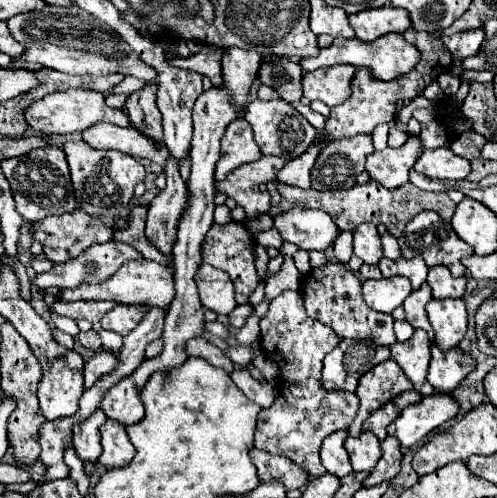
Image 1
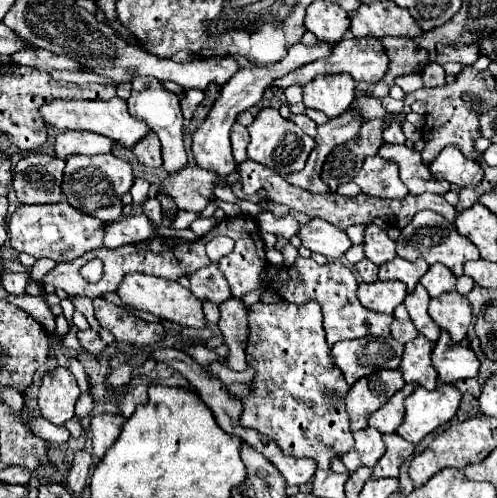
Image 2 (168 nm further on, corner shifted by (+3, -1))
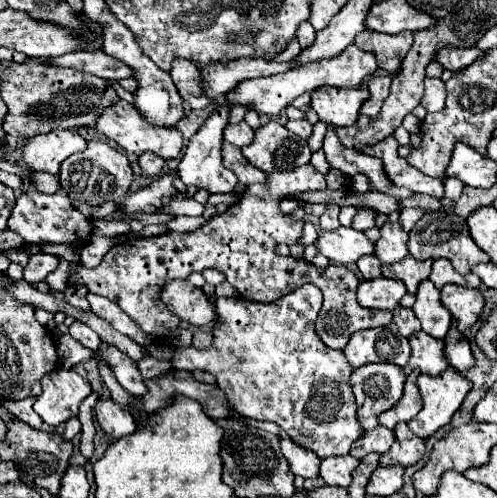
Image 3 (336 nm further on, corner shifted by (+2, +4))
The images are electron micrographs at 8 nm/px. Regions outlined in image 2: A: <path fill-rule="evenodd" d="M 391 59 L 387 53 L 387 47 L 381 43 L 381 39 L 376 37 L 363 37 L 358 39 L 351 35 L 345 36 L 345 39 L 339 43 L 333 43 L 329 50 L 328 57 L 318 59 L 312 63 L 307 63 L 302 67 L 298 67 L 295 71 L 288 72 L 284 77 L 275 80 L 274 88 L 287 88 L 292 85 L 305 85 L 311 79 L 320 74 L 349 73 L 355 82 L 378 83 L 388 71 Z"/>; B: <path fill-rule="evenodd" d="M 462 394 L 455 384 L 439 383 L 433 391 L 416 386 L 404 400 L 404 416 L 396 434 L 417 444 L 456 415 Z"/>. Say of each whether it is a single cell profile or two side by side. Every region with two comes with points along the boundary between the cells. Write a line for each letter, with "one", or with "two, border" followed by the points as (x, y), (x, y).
A: one
B: one

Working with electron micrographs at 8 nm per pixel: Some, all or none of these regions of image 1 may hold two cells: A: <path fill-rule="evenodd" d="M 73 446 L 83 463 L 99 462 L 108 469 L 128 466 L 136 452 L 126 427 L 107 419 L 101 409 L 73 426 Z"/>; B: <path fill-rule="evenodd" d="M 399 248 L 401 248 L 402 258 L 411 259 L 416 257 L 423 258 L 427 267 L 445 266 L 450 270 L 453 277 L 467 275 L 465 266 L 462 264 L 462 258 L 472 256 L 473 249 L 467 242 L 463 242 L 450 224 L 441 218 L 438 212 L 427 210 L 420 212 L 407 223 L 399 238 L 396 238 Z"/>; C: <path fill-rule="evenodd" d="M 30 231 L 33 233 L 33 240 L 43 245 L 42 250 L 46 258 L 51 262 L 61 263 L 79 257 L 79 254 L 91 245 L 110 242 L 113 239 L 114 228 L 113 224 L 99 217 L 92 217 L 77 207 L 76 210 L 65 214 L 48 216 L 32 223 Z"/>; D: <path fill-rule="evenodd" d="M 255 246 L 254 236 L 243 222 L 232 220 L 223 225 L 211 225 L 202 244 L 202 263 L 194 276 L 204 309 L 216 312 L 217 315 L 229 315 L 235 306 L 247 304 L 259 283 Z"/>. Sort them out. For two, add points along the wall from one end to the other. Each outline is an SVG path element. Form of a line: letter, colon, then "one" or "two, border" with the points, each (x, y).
A: two, border (108, 419), (99, 427), (101, 452), (98, 455), (98, 461)
B: one
C: one
D: two, border (202, 262), (205, 261), (219, 267), (228, 276), (233, 284), (234, 299), (238, 304)

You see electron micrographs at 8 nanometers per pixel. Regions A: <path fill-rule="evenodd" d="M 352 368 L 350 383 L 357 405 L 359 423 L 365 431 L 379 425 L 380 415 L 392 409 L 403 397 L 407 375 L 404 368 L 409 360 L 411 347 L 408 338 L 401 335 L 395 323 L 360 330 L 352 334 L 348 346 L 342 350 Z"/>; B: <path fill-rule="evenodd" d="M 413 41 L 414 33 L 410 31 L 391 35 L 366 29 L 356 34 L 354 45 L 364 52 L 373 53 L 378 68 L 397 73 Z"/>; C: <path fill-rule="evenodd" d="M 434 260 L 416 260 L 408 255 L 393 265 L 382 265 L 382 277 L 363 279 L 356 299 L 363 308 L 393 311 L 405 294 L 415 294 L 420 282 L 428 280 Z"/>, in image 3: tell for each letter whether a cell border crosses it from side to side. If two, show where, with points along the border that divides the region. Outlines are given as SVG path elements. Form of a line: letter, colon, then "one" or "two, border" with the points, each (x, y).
A: two, border (401, 368), (388, 362), (372, 362), (364, 363), (352, 369)
B: one
C: two, border (382, 277), (399, 280), (408, 292)

